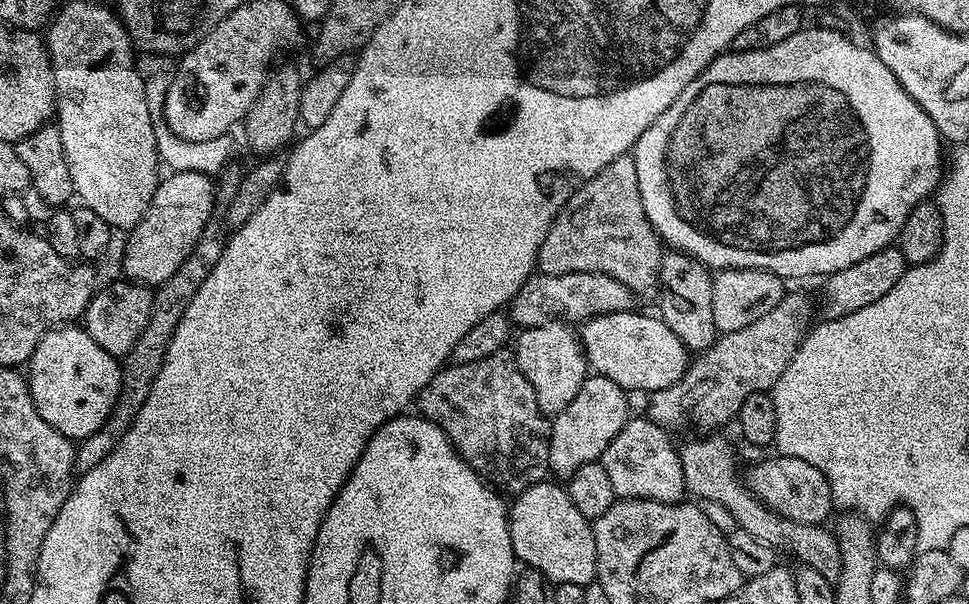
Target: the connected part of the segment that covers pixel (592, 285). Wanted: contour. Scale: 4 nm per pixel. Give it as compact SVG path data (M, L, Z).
M571 272L555 276L554 274L533 274L527 282L518 290L518 294L510 305L510 319L517 329L523 330L542 326L546 322L563 320L565 324L573 326L583 325L584 321L601 316L602 314L614 314L615 312L631 312L637 307L638 300L634 293L618 278L610 278L605 272Z

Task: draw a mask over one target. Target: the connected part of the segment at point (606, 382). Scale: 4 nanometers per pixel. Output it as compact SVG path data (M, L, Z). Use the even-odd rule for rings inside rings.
M589 375L582 382L582 390L578 390L574 402L566 406L566 410L558 413L550 424L548 441L548 466L553 477L567 478L574 475L582 466L595 464L604 456L606 446L614 442L618 430L626 426L630 419L628 412L629 393L624 391L618 382L610 382L610 378Z

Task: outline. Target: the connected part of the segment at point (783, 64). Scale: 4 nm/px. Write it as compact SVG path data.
M805 26L790 38L786 38L786 42L778 42L778 46L770 46L766 50L754 50L753 52L729 51L727 54L721 54L709 64L706 70L702 70L702 74L698 74L698 78L694 78L694 82L690 82L690 86L686 86L686 90L682 90L682 94L678 94L678 98L674 98L674 102L660 115L658 122L654 122L654 126L650 126L650 130L646 130L646 134L642 134L642 138L638 138L634 149L636 165L638 166L638 194L642 194L642 206L646 210L646 216L650 218L654 230L669 249L684 252L687 256L694 256L697 260L707 264L709 269L712 270L761 268L781 278L789 278L788 276L827 278L833 272L846 270L846 266L854 266L858 262L862 262L862 258L870 258L870 254L889 247L897 239L903 223L906 222L907 215L919 203L927 201L939 189L941 179L946 171L946 148L944 152L943 146L945 147L945 145L942 143L942 137L934 126L934 122L922 110L922 106L918 106L918 102L914 102L914 98L910 98L910 94L906 94L902 82L898 82L898 78L894 78L894 74L890 74L890 70L886 70L886 64L882 62L882 58L876 56L871 47L865 46L863 48L862 45L855 44L850 37L844 35L843 31L836 31L823 26L816 26L816 28Z

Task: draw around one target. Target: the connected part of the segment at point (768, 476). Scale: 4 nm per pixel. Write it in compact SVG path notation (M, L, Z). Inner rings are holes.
M769 455L767 458L757 460L746 472L748 491L766 505L771 512L776 512L786 520L802 522L803 524L824 524L827 516L834 512L832 491L822 474L810 462L802 462L802 458Z

